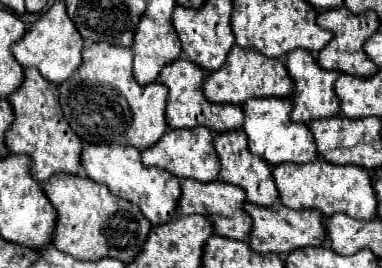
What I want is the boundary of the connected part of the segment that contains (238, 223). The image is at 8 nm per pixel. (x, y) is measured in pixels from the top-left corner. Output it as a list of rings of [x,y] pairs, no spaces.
[[[186,178],[186,180],[182,180],[180,206],[176,208],[176,214],[200,214],[204,218],[210,218],[216,234],[220,234],[224,238],[232,238],[232,240],[246,240],[252,230],[252,218],[242,210],[244,200],[246,200],[244,190],[238,186],[230,186],[230,184],[218,182],[218,180],[204,184],[204,182]]]

